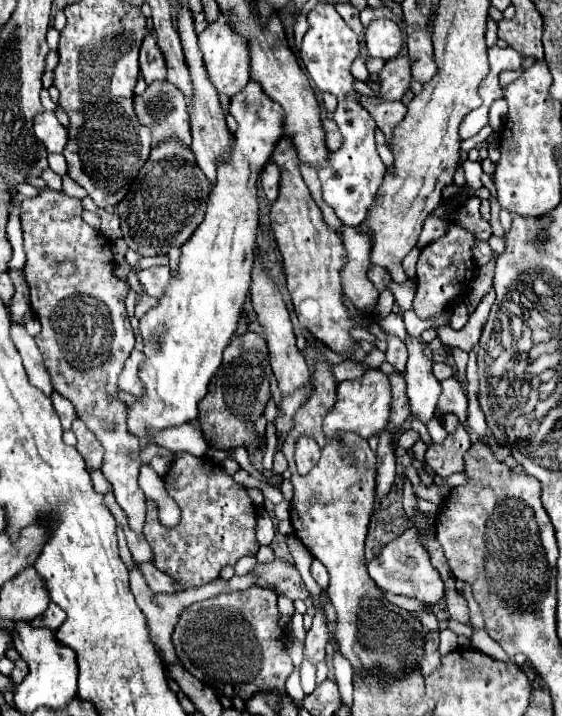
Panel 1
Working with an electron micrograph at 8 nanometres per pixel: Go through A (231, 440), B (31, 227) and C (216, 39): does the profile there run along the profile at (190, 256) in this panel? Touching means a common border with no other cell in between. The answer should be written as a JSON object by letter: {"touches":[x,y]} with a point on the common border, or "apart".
{"A":{"touches":[214,375]},"B":{"touches":[130,431]},"C":{"touches":[242,89]}}

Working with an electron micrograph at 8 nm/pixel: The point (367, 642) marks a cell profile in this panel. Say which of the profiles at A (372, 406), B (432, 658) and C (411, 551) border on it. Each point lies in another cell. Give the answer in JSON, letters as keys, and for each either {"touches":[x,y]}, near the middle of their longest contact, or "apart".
{"A":{"touches":[341,432]},"B":{"touches":[423,650]},"C":{"touches":[373,579]}}

